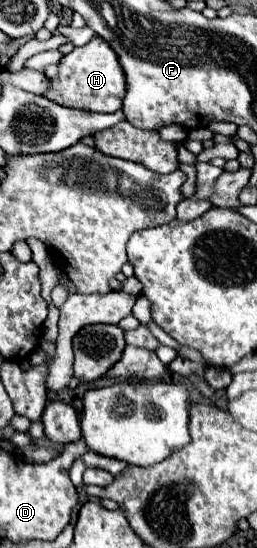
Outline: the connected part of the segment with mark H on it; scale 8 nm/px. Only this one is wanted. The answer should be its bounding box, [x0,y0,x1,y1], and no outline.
[49,35,127,113]

